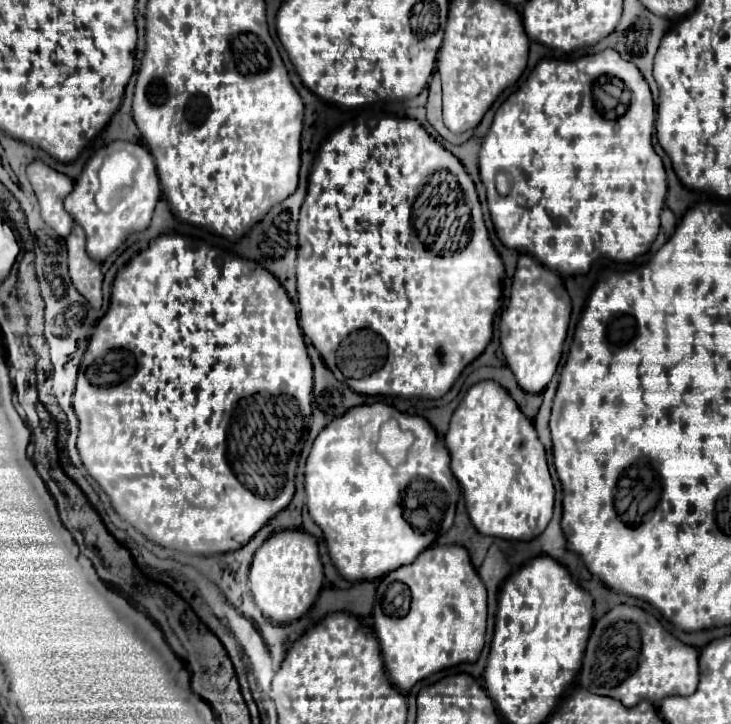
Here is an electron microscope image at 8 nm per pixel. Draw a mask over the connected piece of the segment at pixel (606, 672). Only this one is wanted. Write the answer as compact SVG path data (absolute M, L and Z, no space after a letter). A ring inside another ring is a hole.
M617 605L607 611L593 627L585 651L579 681L595 693L619 699L625 707L639 701L657 703L669 695L691 695L699 683L699 653L681 643L649 613L631 605Z

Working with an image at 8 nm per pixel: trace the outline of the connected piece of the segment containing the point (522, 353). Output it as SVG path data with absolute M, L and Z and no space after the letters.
M521 255L513 277L513 289L507 309L501 313L501 349L517 383L527 393L539 393L551 381L563 351L571 301L561 277L537 263L531 255Z

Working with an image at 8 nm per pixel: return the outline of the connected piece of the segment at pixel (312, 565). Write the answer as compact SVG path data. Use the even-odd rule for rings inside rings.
M303 529L279 531L271 535L253 556L249 585L257 607L273 623L283 625L305 615L323 585L323 563L319 557L317 539Z

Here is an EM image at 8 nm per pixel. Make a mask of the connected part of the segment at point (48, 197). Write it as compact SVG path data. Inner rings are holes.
M35 159L27 167L29 183L39 199L43 221L59 235L67 237L73 227L73 217L63 209L63 199L73 189L73 179L51 169L43 161Z

